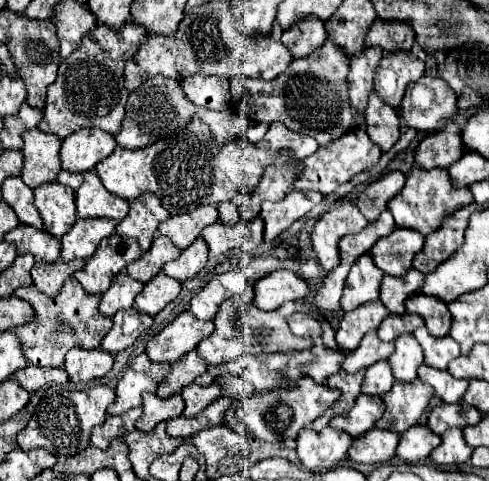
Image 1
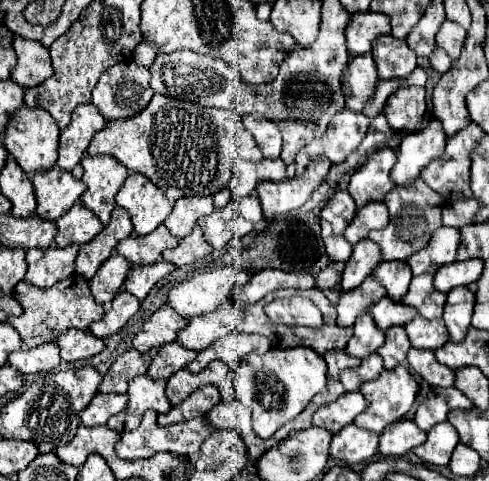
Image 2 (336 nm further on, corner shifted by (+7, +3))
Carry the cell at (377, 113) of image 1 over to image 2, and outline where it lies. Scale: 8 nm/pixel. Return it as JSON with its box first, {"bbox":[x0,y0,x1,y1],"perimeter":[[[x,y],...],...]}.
{"bbox":[341,54,379,112],"perimeter":[[[371,54],[349,60],[347,72],[343,74],[343,82],[341,82],[345,94],[345,108],[353,112],[363,112],[367,102],[373,98],[377,80],[379,80],[377,66]]]}

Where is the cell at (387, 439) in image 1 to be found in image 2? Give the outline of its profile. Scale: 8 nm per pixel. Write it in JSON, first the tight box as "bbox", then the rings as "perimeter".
{"bbox":[331,424,379,464],"perimeter":[[[355,424],[345,426],[331,440],[331,456],[343,464],[367,462],[379,448],[379,434],[363,430]]]}

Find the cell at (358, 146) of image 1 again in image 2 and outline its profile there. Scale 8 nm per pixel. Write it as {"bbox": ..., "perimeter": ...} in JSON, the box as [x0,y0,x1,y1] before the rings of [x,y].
{"bbox":[295,110,369,174],"perimeter":[[[349,110],[339,112],[331,120],[327,132],[321,138],[315,138],[311,144],[305,146],[305,148],[311,146],[313,150],[307,150],[305,154],[297,154],[295,174],[301,174],[303,168],[315,156],[323,156],[331,164],[341,164],[361,144],[367,128],[369,128],[369,118],[367,116],[349,112]]]}

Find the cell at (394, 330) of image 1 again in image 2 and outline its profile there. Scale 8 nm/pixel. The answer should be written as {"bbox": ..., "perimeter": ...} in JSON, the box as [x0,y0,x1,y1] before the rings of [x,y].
{"bbox":[371,296,417,332],"perimeter":[[[385,296],[381,302],[377,302],[371,308],[371,314],[373,314],[379,330],[385,332],[391,326],[405,326],[407,322],[411,322],[417,316],[417,310],[413,306],[405,306],[401,302],[387,300],[387,296]]]}

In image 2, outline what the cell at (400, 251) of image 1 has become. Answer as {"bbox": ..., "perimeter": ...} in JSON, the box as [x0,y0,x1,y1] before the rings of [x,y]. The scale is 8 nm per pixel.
{"bbox":[369,180,443,260],"perimeter":[[[417,180],[417,184],[411,184],[409,188],[393,188],[385,196],[385,204],[389,208],[389,224],[383,230],[369,232],[369,240],[373,240],[381,248],[383,260],[407,260],[413,252],[425,248],[433,232],[441,226],[443,198],[433,192],[423,180]]]}

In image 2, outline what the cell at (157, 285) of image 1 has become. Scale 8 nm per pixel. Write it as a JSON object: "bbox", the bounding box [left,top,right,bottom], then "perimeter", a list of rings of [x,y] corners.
{"bbox":[125,262,175,302],"perimeter":[[[155,262],[151,266],[133,266],[127,280],[125,280],[125,288],[139,300],[143,302],[145,296],[149,294],[149,290],[169,272],[173,272],[175,266],[171,262]]]}

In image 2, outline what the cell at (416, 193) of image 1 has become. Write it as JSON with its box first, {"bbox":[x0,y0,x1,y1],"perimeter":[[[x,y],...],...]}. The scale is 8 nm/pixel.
{"bbox":[391,120,447,186],"perimeter":[[[437,120],[429,122],[423,130],[405,136],[399,146],[397,164],[391,170],[391,180],[397,186],[411,186],[429,162],[445,154],[445,140],[447,136],[441,132],[441,124],[437,124]]]}

